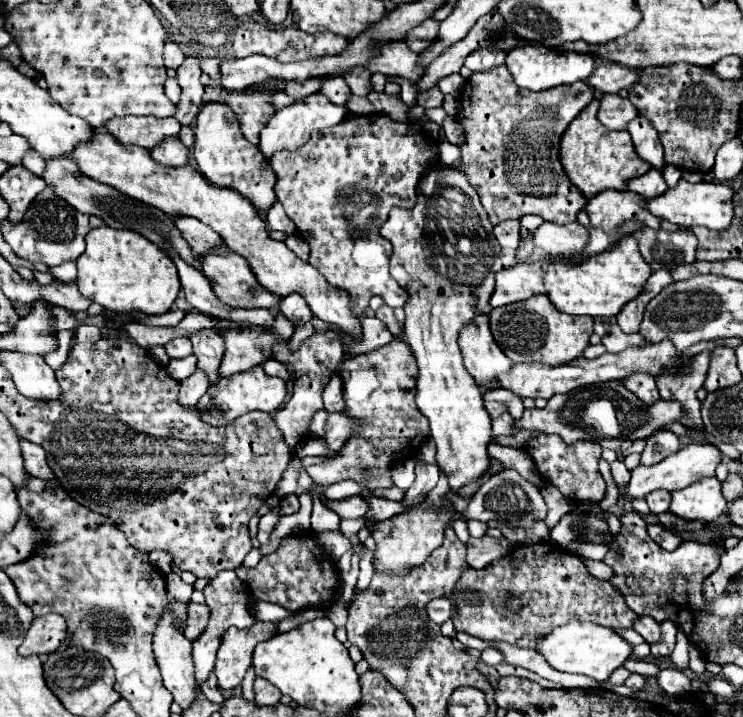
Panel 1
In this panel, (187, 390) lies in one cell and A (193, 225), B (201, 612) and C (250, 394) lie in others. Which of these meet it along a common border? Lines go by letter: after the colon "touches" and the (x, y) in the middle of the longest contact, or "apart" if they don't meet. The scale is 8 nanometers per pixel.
A: apart
B: apart
C: touches (202, 394)

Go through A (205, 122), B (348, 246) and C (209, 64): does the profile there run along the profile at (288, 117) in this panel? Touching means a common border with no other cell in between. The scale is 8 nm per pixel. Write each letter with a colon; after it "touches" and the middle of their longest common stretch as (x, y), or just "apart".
A: touches (262, 154)
B: touches (309, 138)
C: apart

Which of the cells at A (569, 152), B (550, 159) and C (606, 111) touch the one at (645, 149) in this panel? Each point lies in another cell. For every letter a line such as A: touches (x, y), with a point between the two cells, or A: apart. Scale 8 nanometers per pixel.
A: touches (635, 149)
B: apart
C: touches (631, 121)

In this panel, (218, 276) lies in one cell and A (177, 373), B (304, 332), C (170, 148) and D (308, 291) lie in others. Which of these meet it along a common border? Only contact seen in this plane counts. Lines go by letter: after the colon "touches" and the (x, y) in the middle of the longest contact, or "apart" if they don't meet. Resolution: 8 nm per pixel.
A: apart
B: apart
C: apart
D: touches (252, 271)

